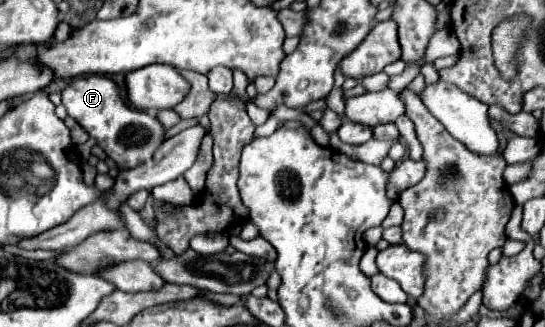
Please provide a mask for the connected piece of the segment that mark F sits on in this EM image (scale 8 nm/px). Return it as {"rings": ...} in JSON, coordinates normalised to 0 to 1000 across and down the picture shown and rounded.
{"rings":[[[169,226],[154,239],[136,239],[110,281],[110,294],[114,318],[125,336],[125,355],[132,355],[165,410],[165,422],[176,422],[180,446],[213,502],[220,502],[220,514],[246,514],[253,502],[272,495],[286,453],[297,440],[297,379],[279,349],[250,336],[235,312],[228,312],[220,269],[194,232]]]}

